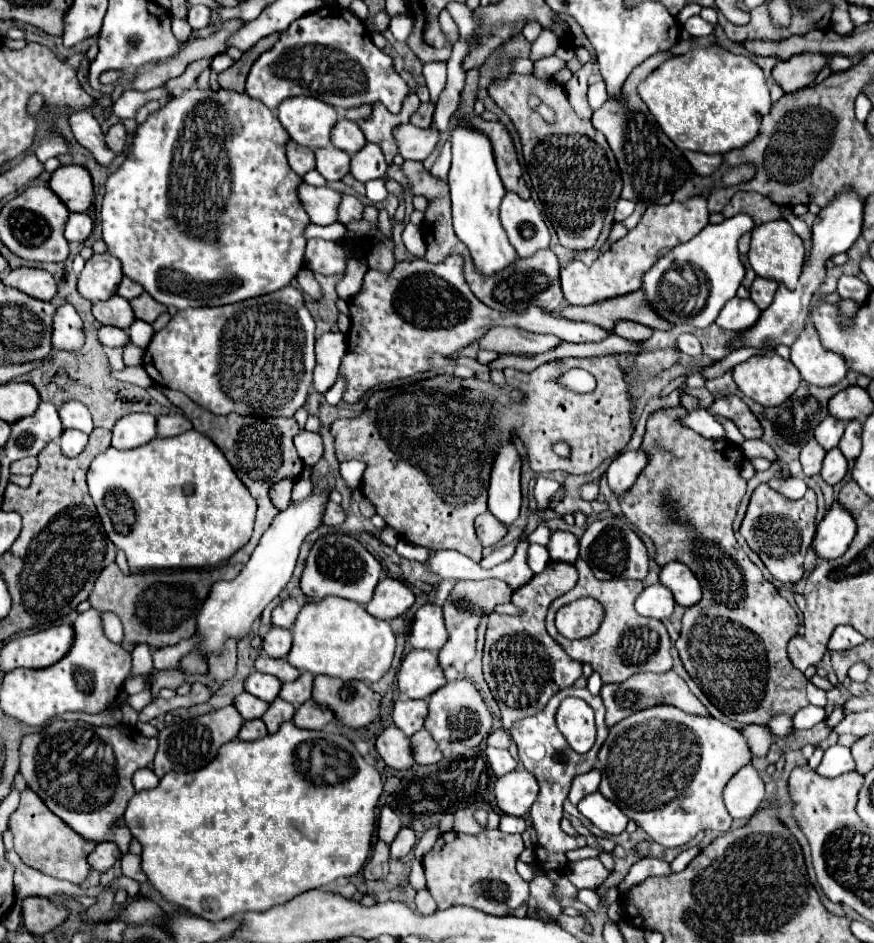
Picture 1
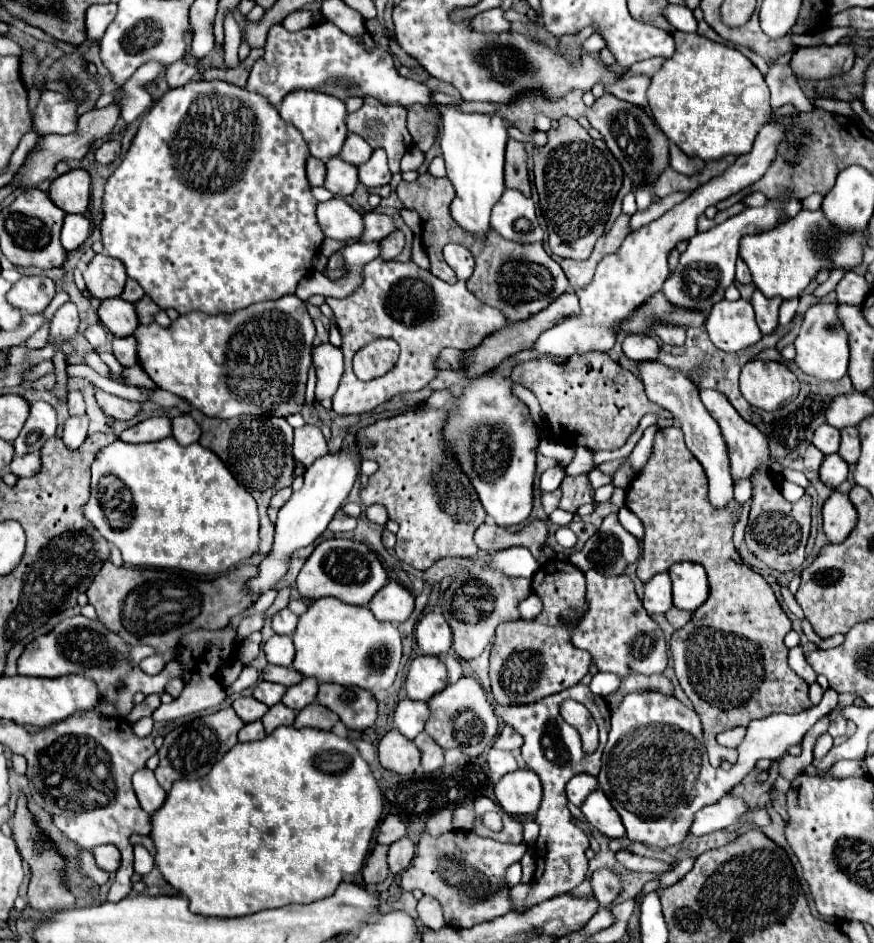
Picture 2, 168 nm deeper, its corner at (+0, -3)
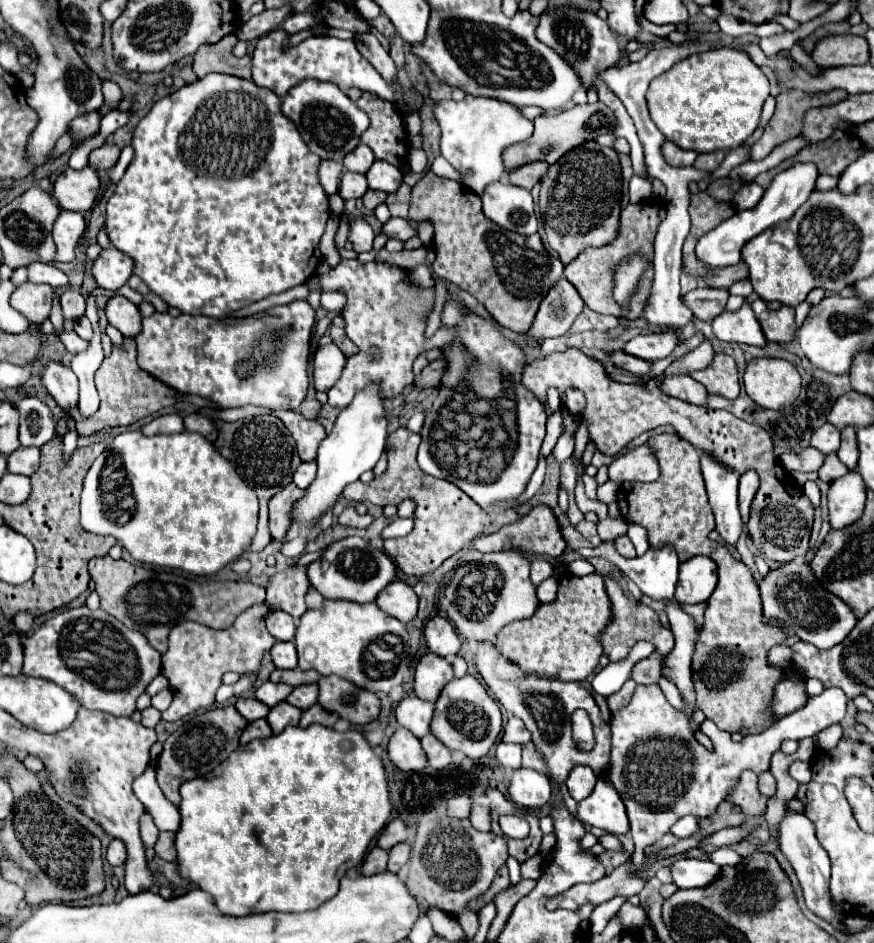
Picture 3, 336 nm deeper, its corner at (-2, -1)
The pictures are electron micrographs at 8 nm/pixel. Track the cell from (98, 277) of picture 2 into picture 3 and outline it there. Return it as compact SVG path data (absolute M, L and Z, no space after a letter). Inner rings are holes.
M105 249L93 263L93 277L99 287L117 291L133 273L133 261L129 255L117 249Z

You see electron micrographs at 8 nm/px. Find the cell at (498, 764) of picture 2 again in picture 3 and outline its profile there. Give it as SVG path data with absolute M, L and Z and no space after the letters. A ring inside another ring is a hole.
M501 741L501 743L497 745L495 757L497 757L497 761L499 761L501 767L519 769L519 767L521 767L521 745L503 743L503 741Z

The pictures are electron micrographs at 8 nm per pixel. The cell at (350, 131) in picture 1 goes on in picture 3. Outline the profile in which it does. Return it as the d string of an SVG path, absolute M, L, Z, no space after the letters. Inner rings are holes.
M359 143L357 149L353 149L353 153L347 153L345 159L343 159L343 165L347 171L353 171L353 173L365 173L371 165L373 165L375 157L373 157L373 151Z

